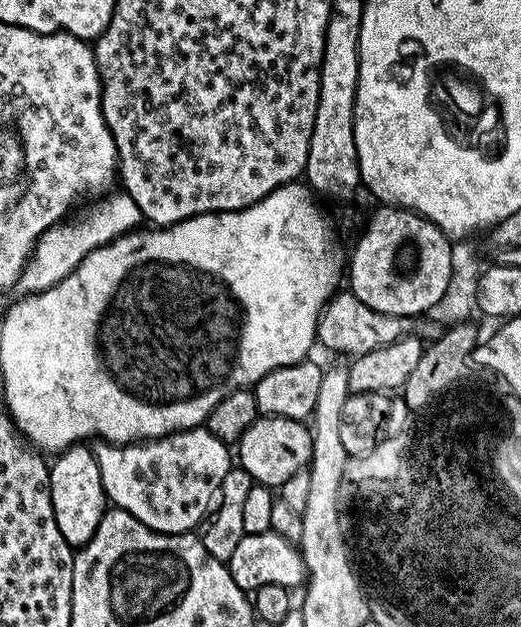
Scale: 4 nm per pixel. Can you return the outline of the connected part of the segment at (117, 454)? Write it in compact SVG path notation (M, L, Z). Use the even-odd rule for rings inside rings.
M204 426L190 430L179 430L162 438L142 440L137 443L97 443L95 458L100 468L101 484L107 499L120 510L136 516L142 524L161 534L184 534L195 531L202 523L215 492L224 476L232 468L232 454L229 445L212 436Z

